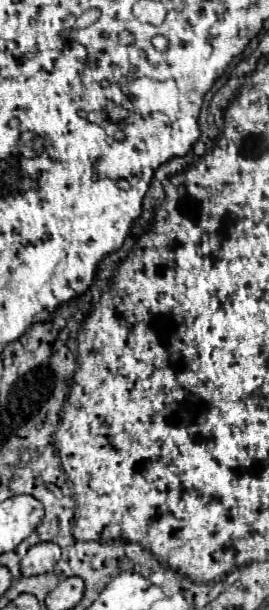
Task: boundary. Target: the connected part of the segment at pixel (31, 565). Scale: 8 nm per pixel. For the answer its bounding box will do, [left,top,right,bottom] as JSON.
[20,543,60,577]

